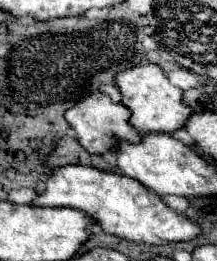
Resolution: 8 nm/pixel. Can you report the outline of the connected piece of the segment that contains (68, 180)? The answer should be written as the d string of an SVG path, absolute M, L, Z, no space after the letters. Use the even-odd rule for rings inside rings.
M60 166L52 168L50 176L44 180L44 190L30 202L32 206L48 208L74 208L90 216L106 234L114 234L124 240L144 242L144 244L166 244L184 242L200 234L200 228L186 216L170 210L156 192L150 192L140 182L102 172L90 166Z

